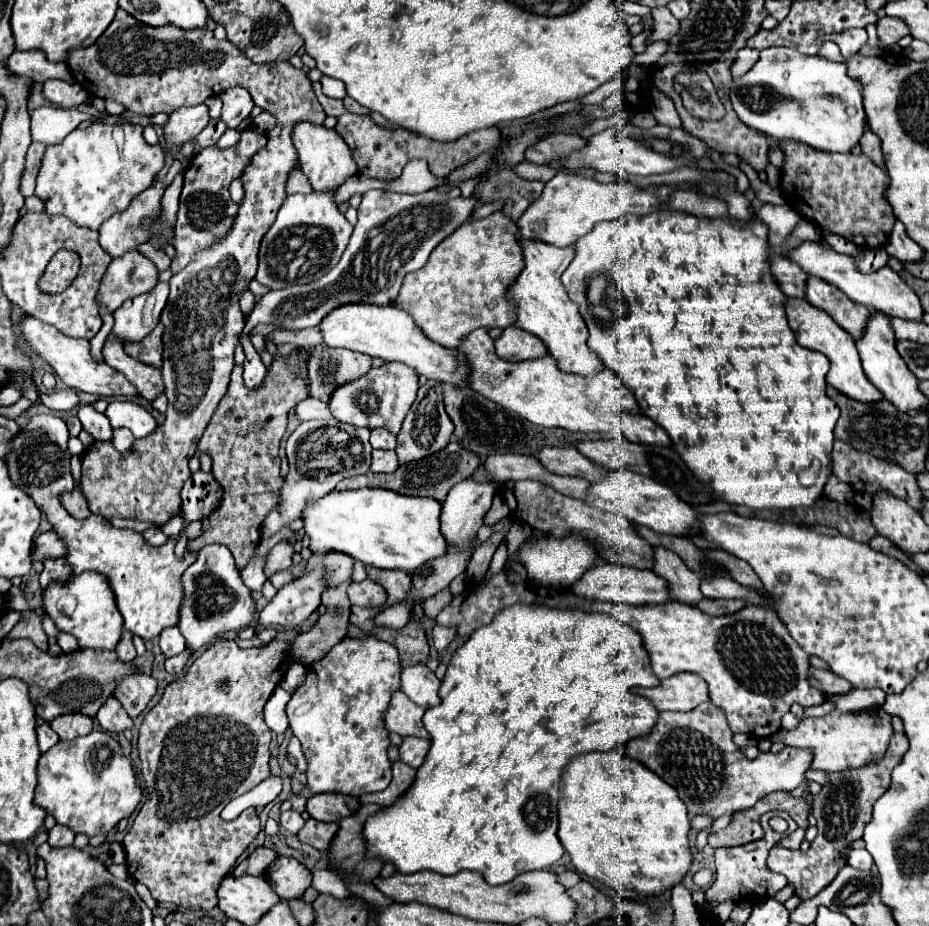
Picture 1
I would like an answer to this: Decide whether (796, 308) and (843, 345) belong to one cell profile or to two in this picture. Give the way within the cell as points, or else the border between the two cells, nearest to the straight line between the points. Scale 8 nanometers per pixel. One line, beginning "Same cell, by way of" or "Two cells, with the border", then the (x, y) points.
Same cell, by way of (841, 347)

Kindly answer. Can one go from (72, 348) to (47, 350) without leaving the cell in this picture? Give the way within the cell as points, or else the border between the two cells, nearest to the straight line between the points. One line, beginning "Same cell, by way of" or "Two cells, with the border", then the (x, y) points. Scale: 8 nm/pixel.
Same cell, by way of (59, 347)

